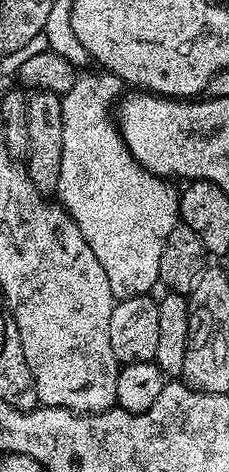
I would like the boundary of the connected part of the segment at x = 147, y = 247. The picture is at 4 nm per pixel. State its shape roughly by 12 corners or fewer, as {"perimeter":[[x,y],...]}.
{"perimeter":[[123,83],[61,95],[55,194],[114,299],[149,294],[179,190],[111,117]]}

